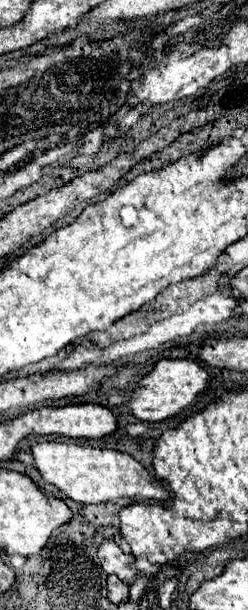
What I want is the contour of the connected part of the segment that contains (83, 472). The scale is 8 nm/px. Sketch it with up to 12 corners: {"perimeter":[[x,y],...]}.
{"perimeter":[[37,442],[41,478],[79,504],[161,502],[169,490],[135,458]]}

